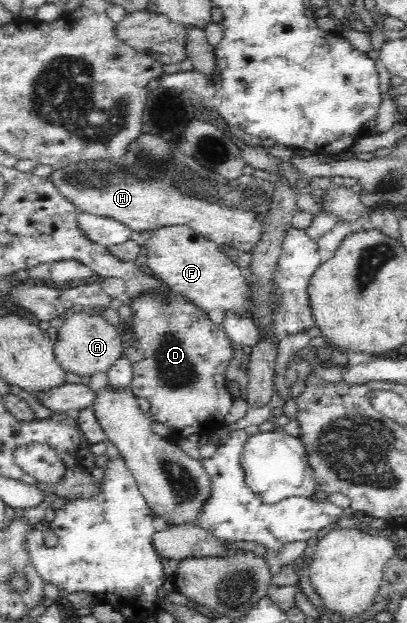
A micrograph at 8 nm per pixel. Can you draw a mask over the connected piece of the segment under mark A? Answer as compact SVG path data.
M78 308L71 317L67 317L58 329L58 337L53 344L56 359L66 373L79 376L94 375L108 371L125 352L124 339L120 328L112 325L108 319L98 316L89 310Z

